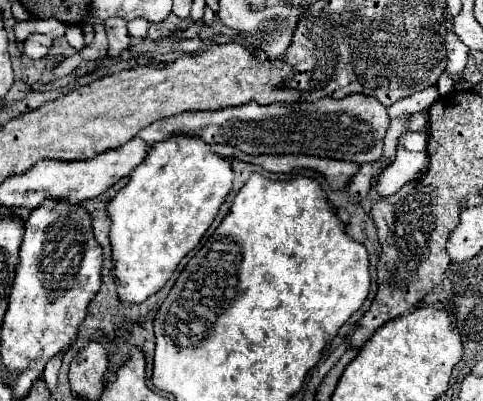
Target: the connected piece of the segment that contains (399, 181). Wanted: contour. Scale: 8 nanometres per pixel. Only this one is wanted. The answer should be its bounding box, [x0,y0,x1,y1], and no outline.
[377,141,427,197]

